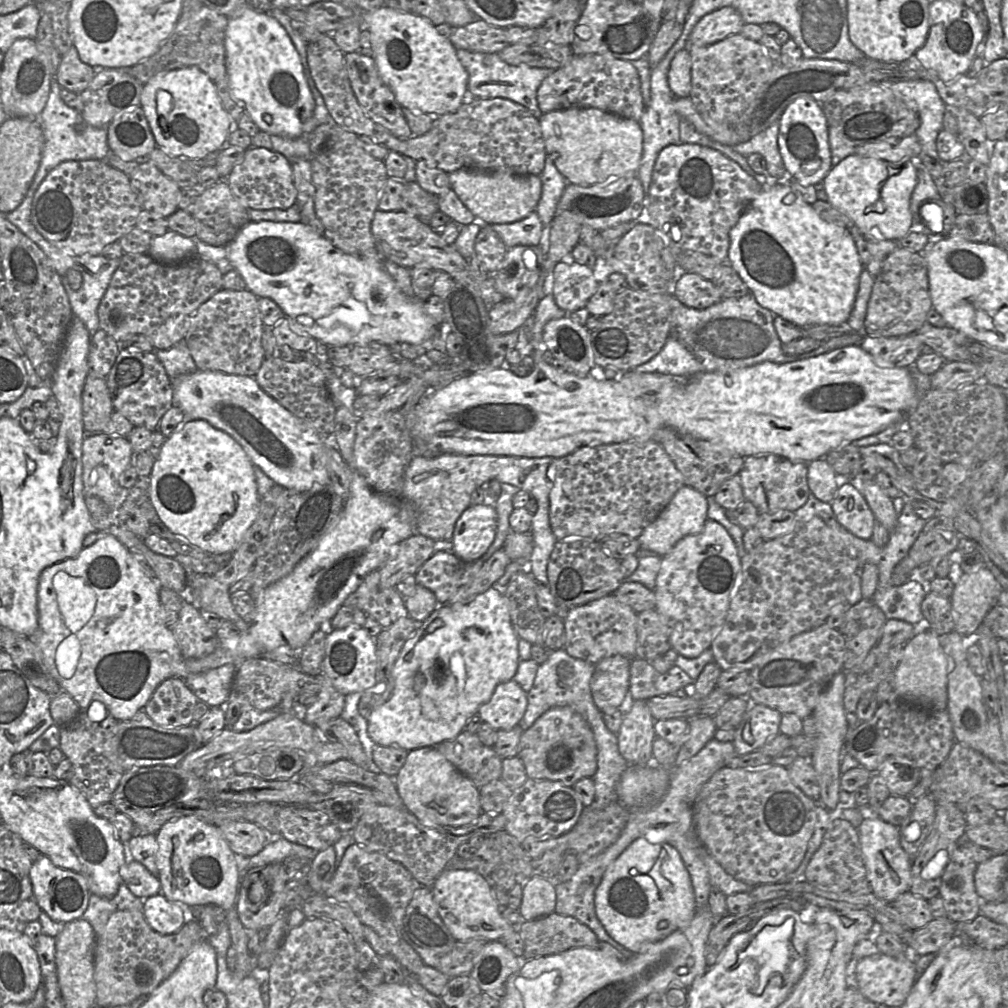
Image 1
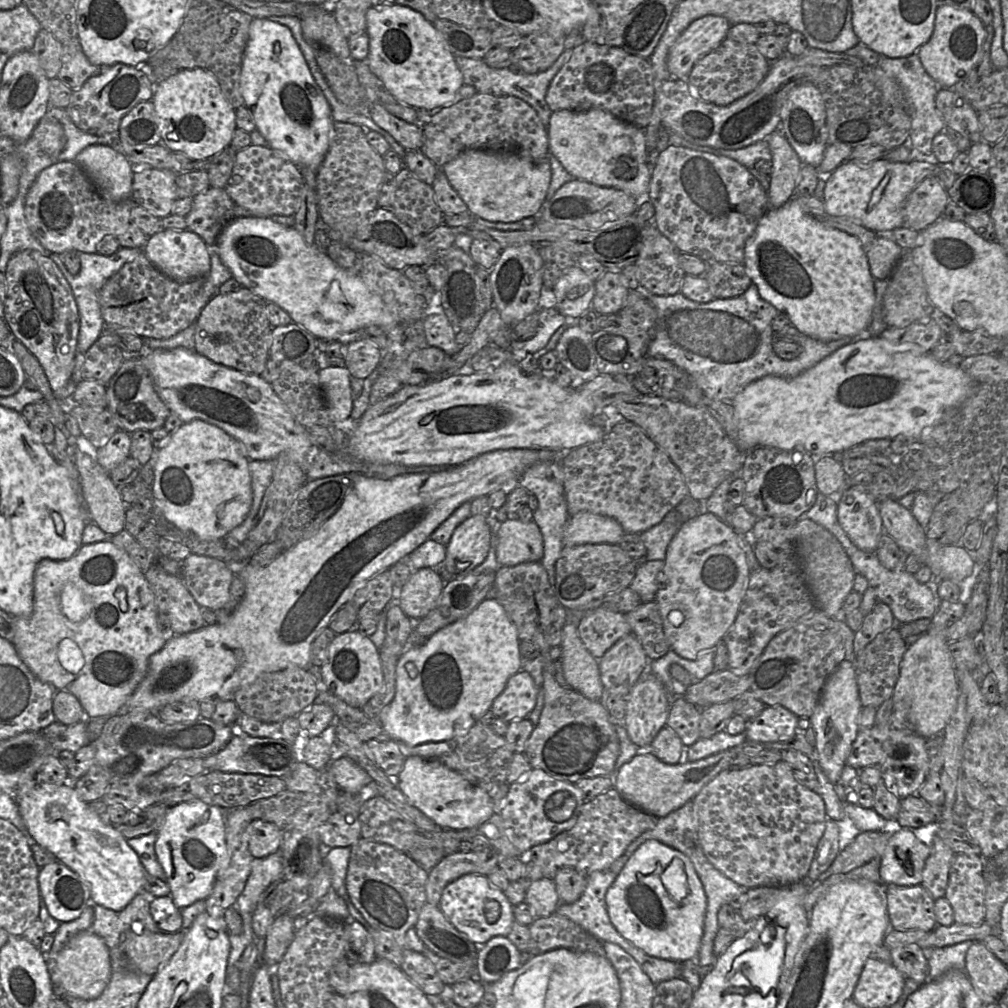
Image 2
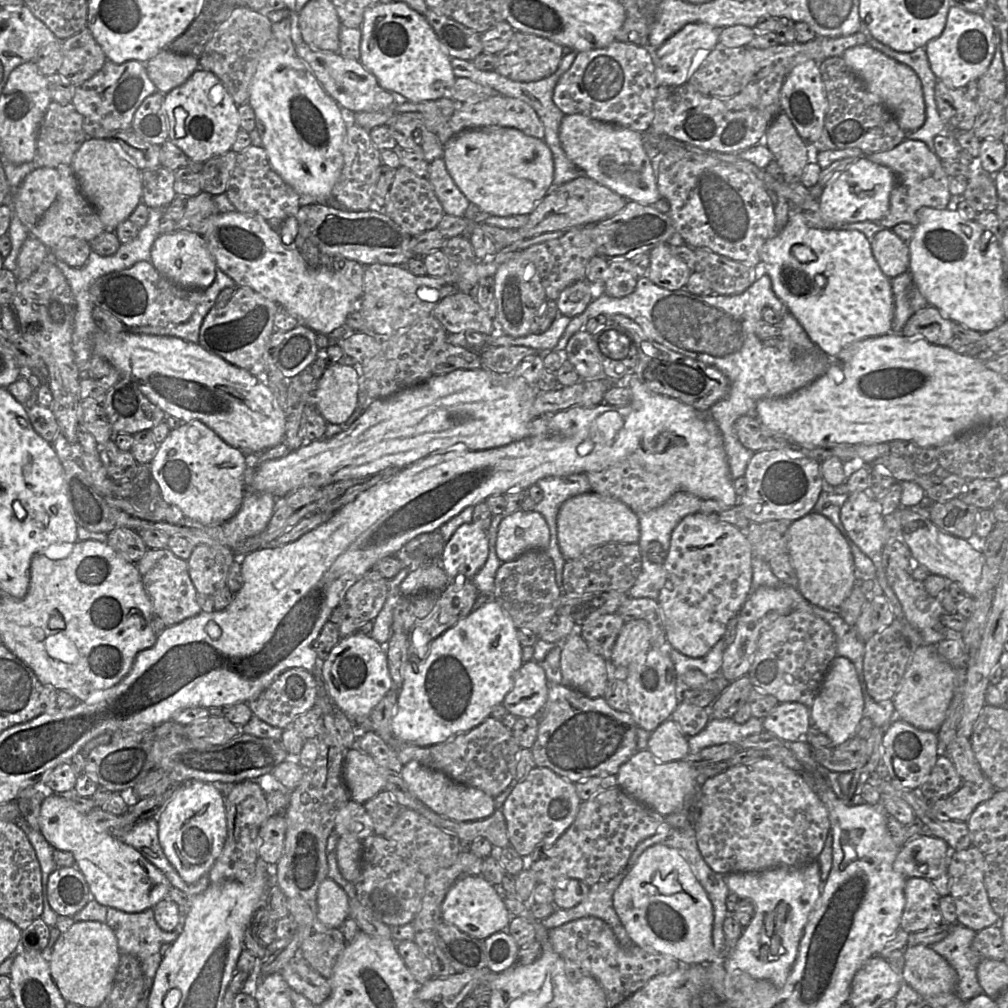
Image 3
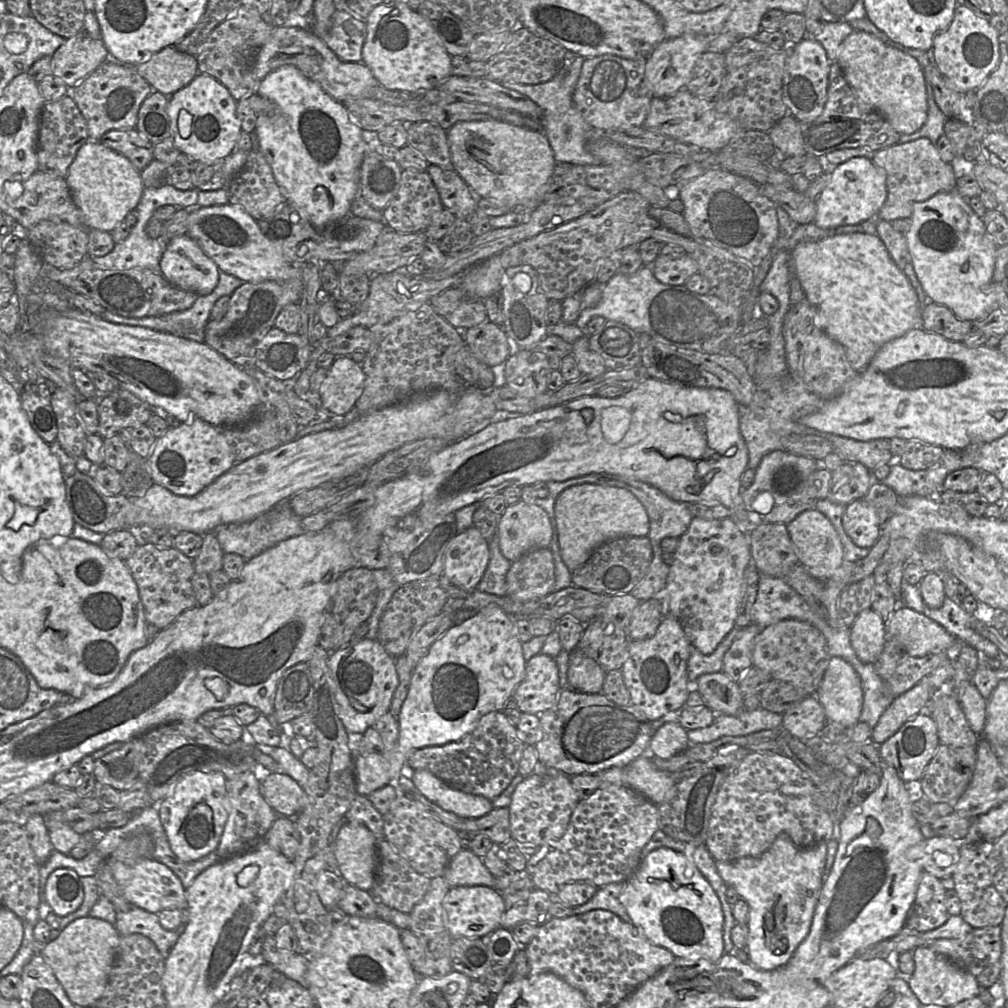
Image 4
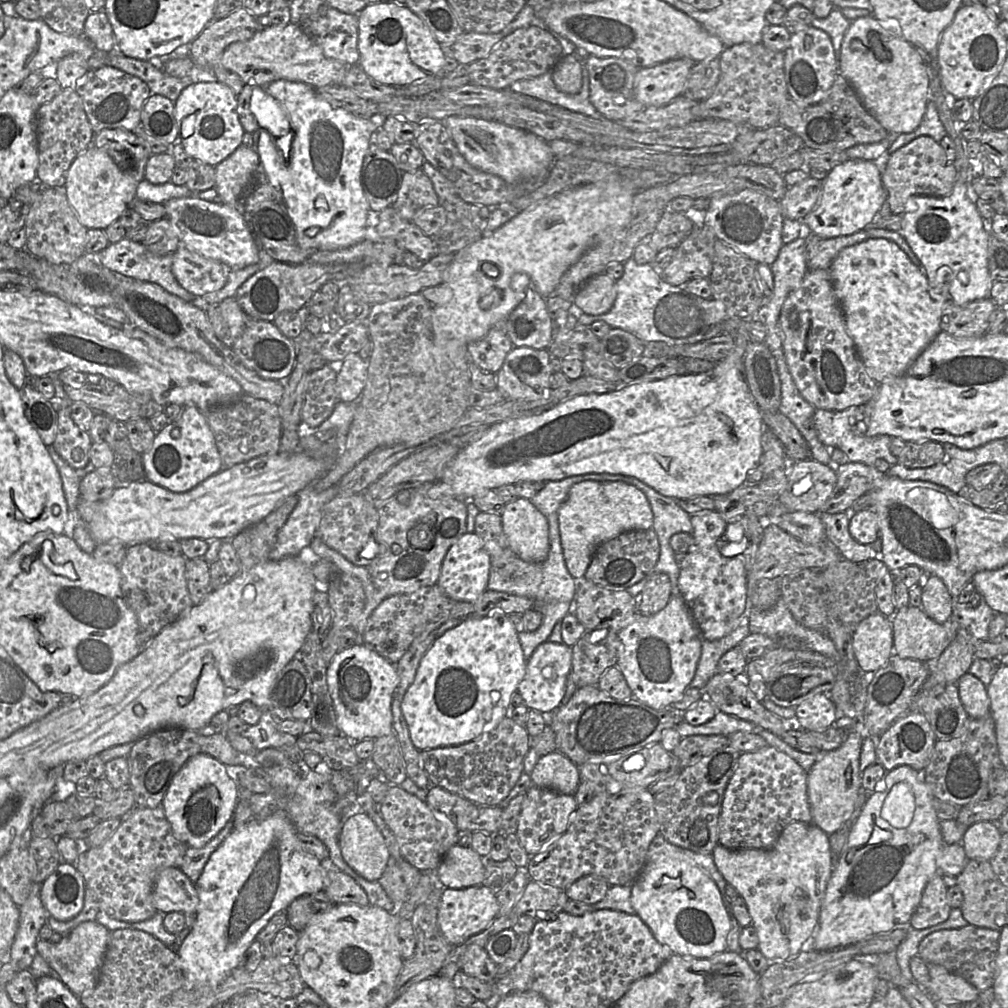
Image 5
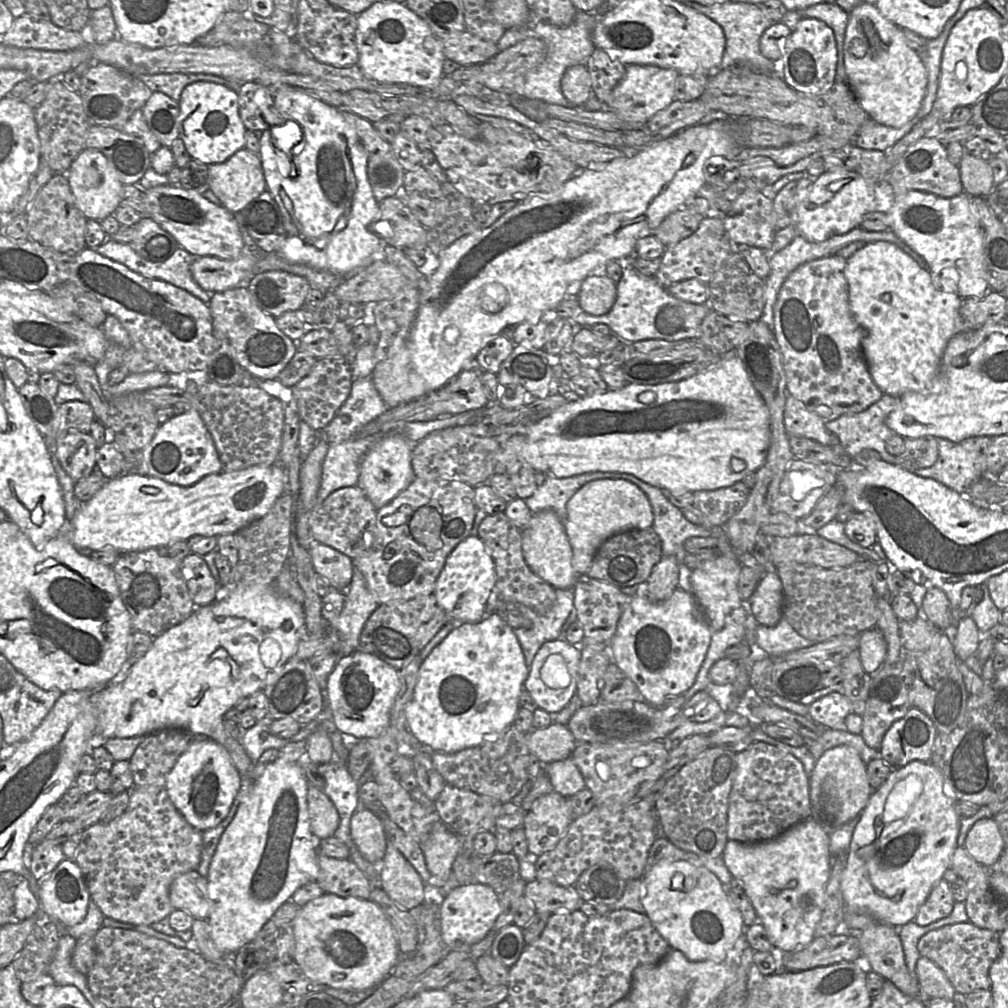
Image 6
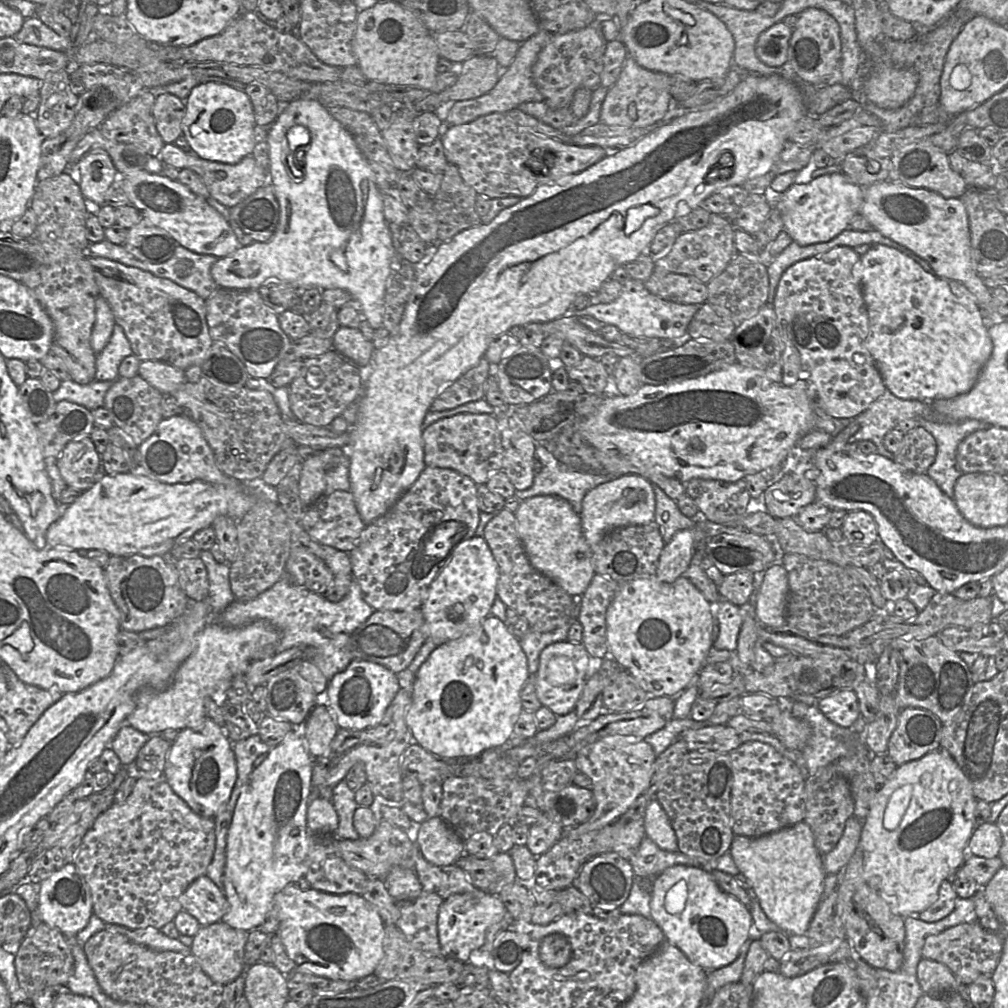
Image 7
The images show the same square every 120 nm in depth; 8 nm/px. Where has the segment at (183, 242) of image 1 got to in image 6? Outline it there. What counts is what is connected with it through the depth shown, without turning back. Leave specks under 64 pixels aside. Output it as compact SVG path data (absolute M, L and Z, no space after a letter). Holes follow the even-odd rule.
M246 250L235 260L215 256L197 257L190 271L196 283L208 293L246 287L254 276L254 266L262 254L260 250Z

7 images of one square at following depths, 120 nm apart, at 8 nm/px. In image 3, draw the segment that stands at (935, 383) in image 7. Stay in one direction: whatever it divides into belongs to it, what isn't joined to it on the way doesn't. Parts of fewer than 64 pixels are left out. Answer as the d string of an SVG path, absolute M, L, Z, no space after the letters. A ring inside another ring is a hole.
M789 209L786 226L768 239L760 252L760 259L770 277L772 289L801 324L810 340L834 360L849 345L887 334L894 317L891 279L880 269L873 256L871 240L857 230L815 228Z

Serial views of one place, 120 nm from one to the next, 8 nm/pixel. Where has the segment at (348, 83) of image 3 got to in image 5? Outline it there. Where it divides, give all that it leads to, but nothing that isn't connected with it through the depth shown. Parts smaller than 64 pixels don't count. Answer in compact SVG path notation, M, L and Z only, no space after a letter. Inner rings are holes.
M292 23L270 25L258 30L249 40L231 43L224 50L221 63L227 70L238 74L245 84L266 86L272 81L285 79L303 82L314 88L342 85L350 66L327 58L301 27Z

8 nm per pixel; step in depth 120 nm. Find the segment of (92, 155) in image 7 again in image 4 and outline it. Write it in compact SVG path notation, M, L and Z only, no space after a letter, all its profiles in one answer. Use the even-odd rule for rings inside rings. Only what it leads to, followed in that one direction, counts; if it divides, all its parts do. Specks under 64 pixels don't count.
M92 140L79 148L65 179L88 230L112 231L130 211L136 210L144 190L140 171L129 159Z

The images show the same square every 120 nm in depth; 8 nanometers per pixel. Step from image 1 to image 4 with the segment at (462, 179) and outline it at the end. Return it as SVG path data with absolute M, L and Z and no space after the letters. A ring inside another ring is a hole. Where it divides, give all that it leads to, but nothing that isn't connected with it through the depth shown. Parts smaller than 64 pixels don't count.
M489 119L462 121L447 130L454 170L478 198L499 201L530 212L540 205L556 161L542 130L531 130Z

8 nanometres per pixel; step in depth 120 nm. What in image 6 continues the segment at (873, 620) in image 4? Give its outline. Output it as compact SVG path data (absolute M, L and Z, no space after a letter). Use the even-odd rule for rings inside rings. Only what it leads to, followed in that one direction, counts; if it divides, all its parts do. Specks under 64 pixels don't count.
M877 627L862 632L857 652L864 671L874 674L884 664L887 654L882 632Z

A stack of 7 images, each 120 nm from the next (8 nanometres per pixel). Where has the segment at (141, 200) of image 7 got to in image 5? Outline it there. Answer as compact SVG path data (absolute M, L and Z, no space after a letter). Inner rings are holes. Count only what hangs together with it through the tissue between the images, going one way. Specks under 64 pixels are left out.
M195 195L173 198L164 203L166 215L178 230L180 243L198 254L228 265L232 270L259 262L260 249L247 226L240 207L209 202Z

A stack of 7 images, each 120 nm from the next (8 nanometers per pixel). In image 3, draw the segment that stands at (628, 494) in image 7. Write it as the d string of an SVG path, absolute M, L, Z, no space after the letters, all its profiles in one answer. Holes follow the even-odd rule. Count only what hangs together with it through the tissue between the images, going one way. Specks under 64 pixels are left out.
M588 491L567 499L557 514L557 539L566 560L606 543L638 543L639 517L624 503Z

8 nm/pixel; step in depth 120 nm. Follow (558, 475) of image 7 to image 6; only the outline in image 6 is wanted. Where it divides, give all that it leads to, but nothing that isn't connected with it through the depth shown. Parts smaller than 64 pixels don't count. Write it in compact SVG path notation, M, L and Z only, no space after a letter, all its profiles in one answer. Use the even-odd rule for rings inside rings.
M590 472L566 478L546 476L544 483L524 501L532 514L543 510L552 510L564 525L567 516L567 502L578 489L594 480L621 479L618 477L618 473Z

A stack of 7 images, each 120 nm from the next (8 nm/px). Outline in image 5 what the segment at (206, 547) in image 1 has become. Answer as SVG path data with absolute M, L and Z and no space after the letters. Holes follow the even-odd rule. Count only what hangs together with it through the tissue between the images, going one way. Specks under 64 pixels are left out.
M194 405L185 406L181 417L156 433L152 447L142 455L146 479L171 492L187 492L223 468L207 419Z

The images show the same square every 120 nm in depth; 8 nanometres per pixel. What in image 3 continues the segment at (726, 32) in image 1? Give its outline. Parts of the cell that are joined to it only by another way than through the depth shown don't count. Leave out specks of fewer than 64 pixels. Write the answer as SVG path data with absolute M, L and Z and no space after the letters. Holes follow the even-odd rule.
M689 23L651 51L657 86L679 86L687 83L691 74L719 42L721 29L706 23Z

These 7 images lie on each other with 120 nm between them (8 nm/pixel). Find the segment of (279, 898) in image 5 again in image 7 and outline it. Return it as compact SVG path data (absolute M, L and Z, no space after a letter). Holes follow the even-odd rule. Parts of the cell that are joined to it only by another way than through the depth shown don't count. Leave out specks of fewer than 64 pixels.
M293 729L277 746L273 747L264 761L250 773L240 793L232 822L226 837L226 863L223 874L224 895L229 910L221 921L234 929L252 931L261 925L273 911L274 897L289 884L305 877L309 838L307 807L310 801L312 769L311 757L300 729Z

